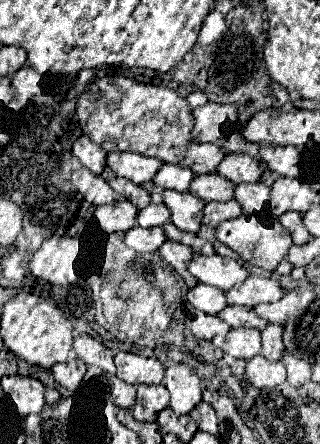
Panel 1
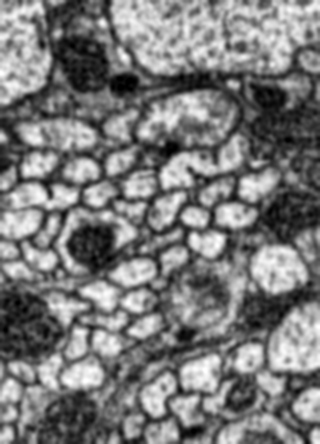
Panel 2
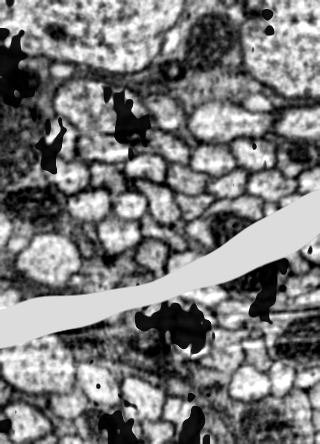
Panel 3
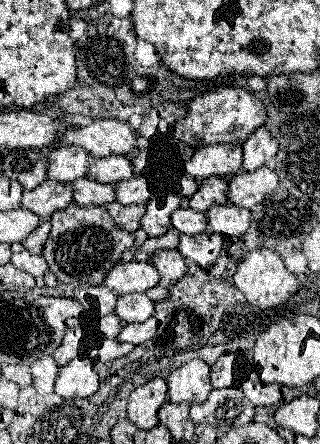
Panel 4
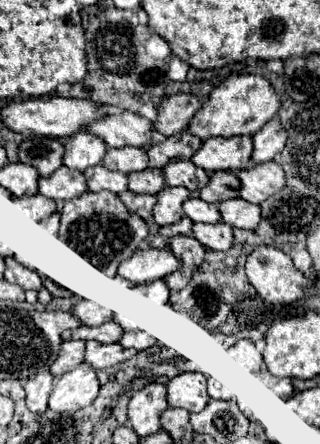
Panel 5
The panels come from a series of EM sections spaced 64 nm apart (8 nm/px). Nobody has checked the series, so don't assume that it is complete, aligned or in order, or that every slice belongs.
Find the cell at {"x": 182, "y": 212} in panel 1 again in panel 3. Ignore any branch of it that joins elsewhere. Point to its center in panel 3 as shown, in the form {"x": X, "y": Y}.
{"x": 161, "y": 208}

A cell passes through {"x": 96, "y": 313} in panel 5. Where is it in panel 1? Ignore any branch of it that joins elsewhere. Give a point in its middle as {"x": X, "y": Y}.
{"x": 252, "y": 291}

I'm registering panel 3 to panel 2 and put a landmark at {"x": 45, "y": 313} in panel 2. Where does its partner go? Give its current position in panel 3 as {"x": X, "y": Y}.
{"x": 295, "y": 329}

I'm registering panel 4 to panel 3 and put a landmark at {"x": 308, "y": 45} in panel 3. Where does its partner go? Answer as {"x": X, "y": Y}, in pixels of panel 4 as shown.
{"x": 8, "y": 52}

